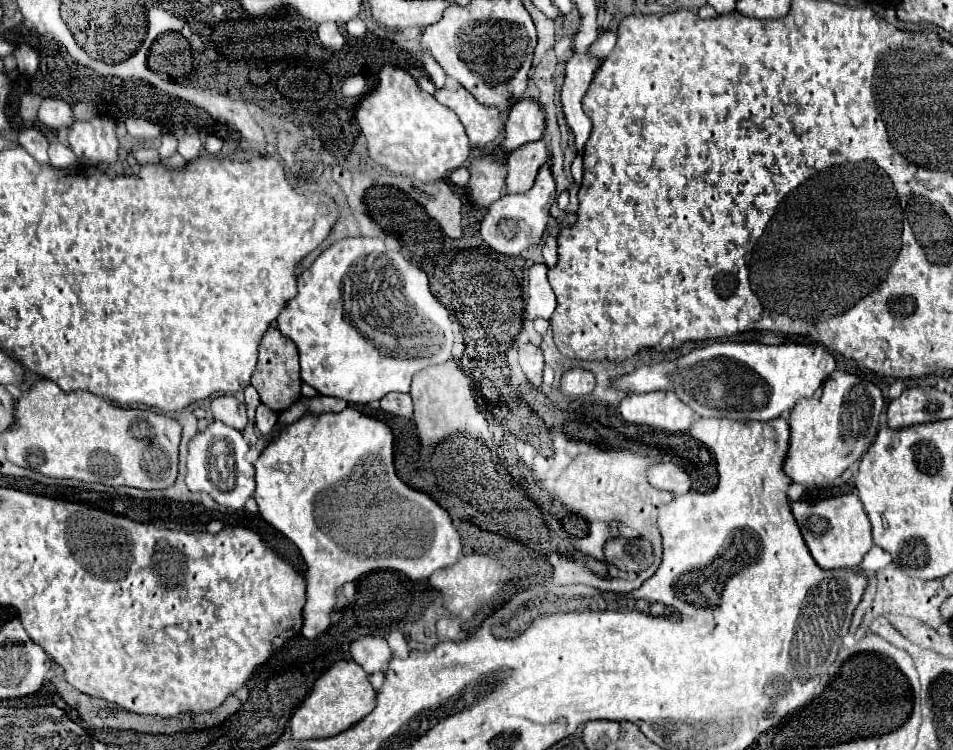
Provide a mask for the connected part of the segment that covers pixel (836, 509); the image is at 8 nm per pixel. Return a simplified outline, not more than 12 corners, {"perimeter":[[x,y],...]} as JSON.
{"perimeter":[[857,494],[791,502],[813,560],[857,568],[873,546]]}

